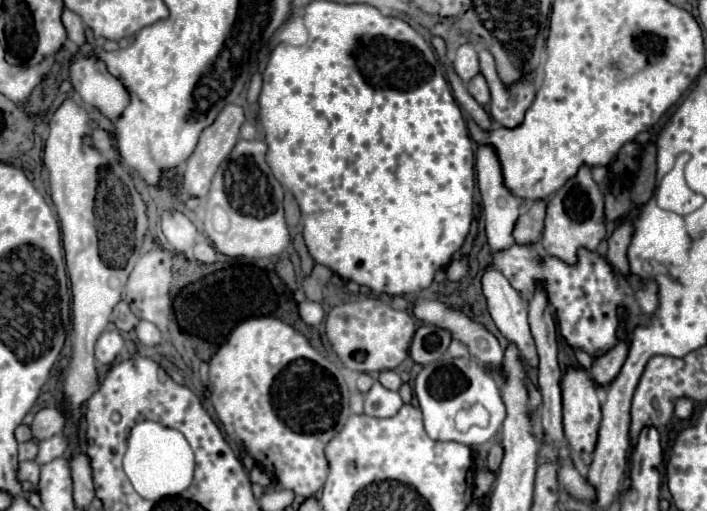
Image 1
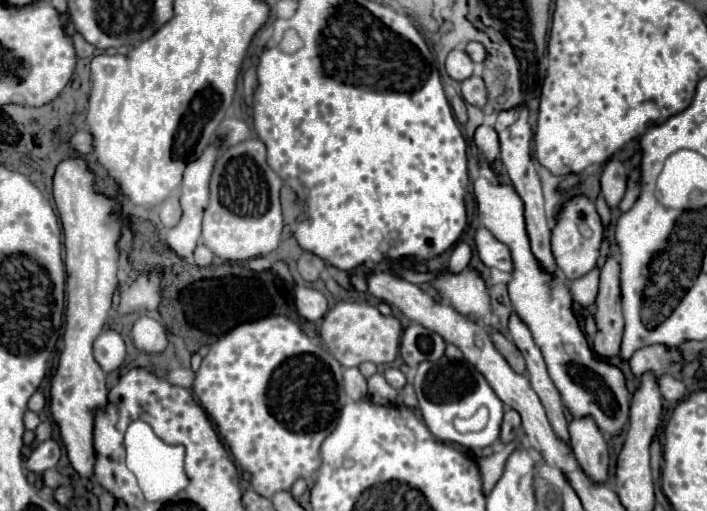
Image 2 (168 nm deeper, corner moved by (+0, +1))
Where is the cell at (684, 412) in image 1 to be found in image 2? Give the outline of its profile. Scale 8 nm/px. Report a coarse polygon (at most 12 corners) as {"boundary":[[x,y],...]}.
{"boundary":[[660,376],[662,396],[670,404],[680,402],[686,394],[682,380]]}

